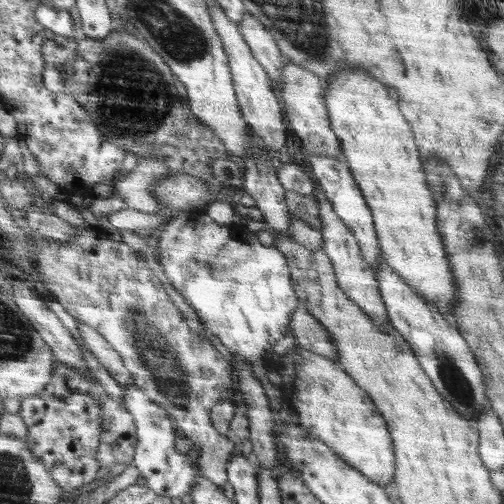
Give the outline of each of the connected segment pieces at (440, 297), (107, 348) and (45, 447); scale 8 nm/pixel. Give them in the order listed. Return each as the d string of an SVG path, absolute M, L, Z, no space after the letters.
M344 72L340 76L332 76L326 80L324 102L327 103L331 117L332 130L339 138L344 161L350 166L368 206L371 207L379 246L383 252L384 262L388 264L420 298L424 298L430 306L434 306L440 314L449 318L454 300L456 300L456 284L452 267L448 263L448 253L444 250L442 236L436 226L436 202L426 184L426 174L422 170L422 162L414 144L414 136L410 132L408 122L398 110L398 104L390 98L386 88L364 72Z
M78 322L78 328L90 351L123 387L137 386L134 374L126 367L120 352L95 326Z
M52 389L22 401L20 415L30 425L28 447L46 463L52 477L67 492L96 481L100 472L100 445L104 431L104 399L76 392L71 398L56 397Z

